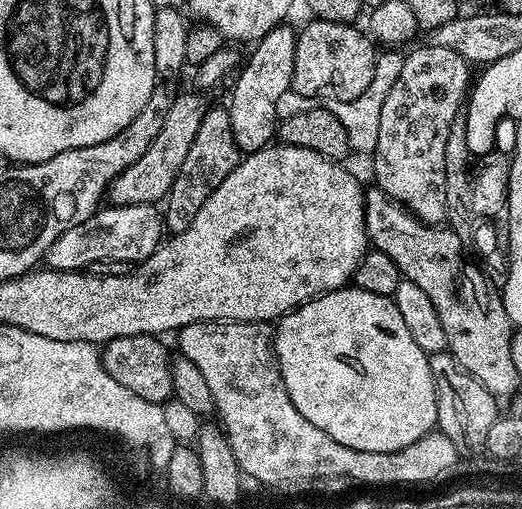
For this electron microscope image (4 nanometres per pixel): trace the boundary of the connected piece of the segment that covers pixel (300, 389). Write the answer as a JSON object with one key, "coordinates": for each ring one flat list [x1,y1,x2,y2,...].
{"coordinates":[[342,287,332,289,329,293,322,293,320,297,298,305,276,322,273,333,273,350,277,353,277,366,281,369,285,390,291,403,295,403,299,415,303,415,303,419,307,419,307,423,315,423,315,427,319,427,319,431,331,435,331,439,335,439,335,443,343,443,343,447,351,447,355,451,364,453,390,453,399,451,403,447,411,447,411,443,423,439,423,435,434,432,437,424,436,397,435,383,432,381,429,366,430,354,425,353,423,347,419,347,419,343,415,343,415,335,411,335,407,323,403,320,403,315,399,315,399,307,393,302,392,297,374,295,372,291,363,291,356,287]]}

